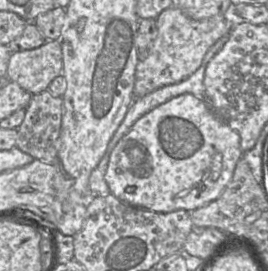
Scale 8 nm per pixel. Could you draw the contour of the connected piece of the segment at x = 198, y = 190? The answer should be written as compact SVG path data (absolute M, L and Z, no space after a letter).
M182 94L149 111L134 123L111 152L105 181L111 194L131 206L157 213L192 212L222 194L242 155L239 134L218 118L204 99Z

